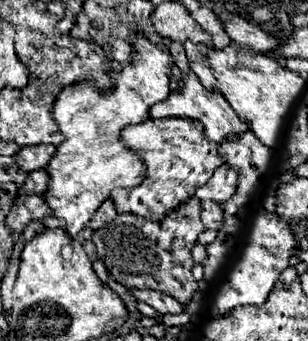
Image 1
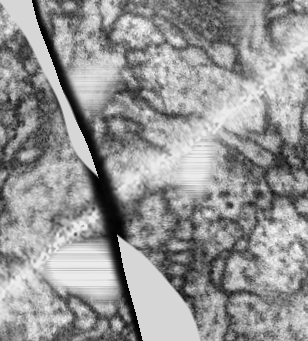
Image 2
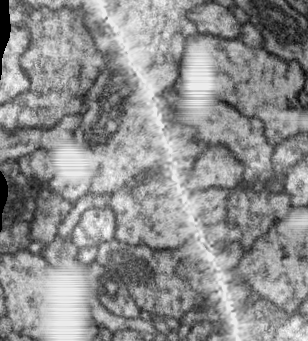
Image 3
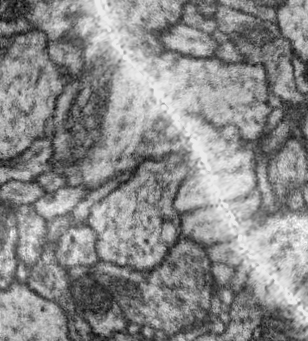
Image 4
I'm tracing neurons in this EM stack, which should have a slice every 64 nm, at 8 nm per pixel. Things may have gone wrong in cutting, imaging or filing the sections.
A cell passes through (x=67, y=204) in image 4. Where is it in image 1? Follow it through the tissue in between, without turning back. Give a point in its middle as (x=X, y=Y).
(x=38, y=180)

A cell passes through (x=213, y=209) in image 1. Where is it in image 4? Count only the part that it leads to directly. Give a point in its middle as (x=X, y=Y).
(x=208, y=225)

